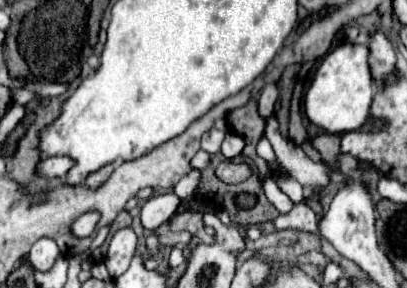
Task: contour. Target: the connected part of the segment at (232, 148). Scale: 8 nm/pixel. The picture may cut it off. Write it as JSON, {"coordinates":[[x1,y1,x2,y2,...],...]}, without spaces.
{"coordinates":[[227,133,227,135,225,135,225,141,223,141,223,145,221,145,221,153,223,153,227,159,233,159,233,157,237,157,239,153,242,153,243,147,245,147,245,143,243,143,243,139,241,139,239,135]]}

